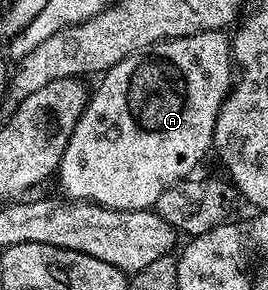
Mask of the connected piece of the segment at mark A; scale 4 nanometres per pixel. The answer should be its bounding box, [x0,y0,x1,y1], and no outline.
[55,30,235,211]

